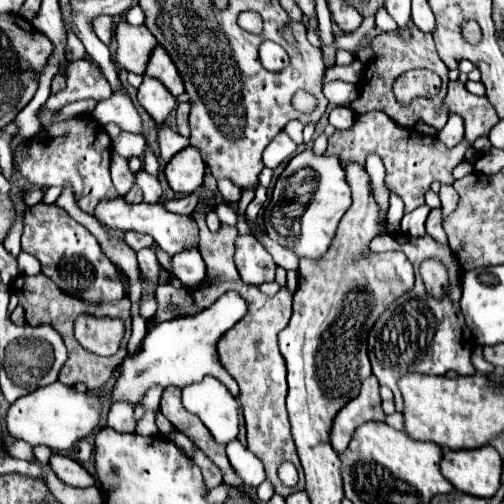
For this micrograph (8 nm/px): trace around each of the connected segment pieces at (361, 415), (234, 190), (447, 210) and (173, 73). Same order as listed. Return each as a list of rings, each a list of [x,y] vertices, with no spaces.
[[[370,375],[360,389],[360,395],[348,403],[340,415],[336,415],[336,425],[332,427],[332,447],[336,451],[344,451],[356,431],[362,423],[368,421],[384,421],[386,413],[382,410],[380,399],[380,387],[374,375]]]
[[[228,179],[218,181],[218,193],[226,203],[238,203],[242,195],[242,191],[234,183],[228,183]]]
[[[442,185],[440,189],[440,199],[442,199],[442,215],[450,215],[456,209],[458,203],[458,193],[452,185]]]
[[[160,45],[154,49],[154,53],[148,61],[146,75],[154,75],[156,79],[160,79],[174,97],[184,93],[184,81],[182,81],[180,73],[178,73],[176,65],[172,63],[172,57]]]

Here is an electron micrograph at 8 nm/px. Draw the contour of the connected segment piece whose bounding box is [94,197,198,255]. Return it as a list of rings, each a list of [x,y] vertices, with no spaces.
[[[114,197],[114,199],[104,199],[96,205],[94,209],[94,217],[110,227],[110,229],[120,229],[120,231],[138,231],[138,233],[148,233],[154,237],[154,241],[170,255],[182,253],[186,249],[198,247],[198,225],[192,217],[188,215],[176,215],[164,209],[162,203],[156,205],[148,205],[148,203],[138,203],[138,205],[130,205],[124,201],[124,197]]]

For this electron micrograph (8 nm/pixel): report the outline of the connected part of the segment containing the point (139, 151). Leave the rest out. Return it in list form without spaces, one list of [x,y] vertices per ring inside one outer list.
[[[122,133],[116,141],[114,141],[114,151],[118,155],[122,155],[124,159],[130,157],[142,157],[144,155],[144,147],[146,141],[142,135],[134,135],[134,133]]]

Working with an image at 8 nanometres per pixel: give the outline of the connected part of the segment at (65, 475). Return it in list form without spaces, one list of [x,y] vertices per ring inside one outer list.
[[[54,453],[50,457],[50,467],[56,473],[56,477],[62,483],[70,485],[70,487],[88,487],[88,485],[94,485],[92,475],[82,465],[78,465],[74,459],[70,459],[70,457]]]

